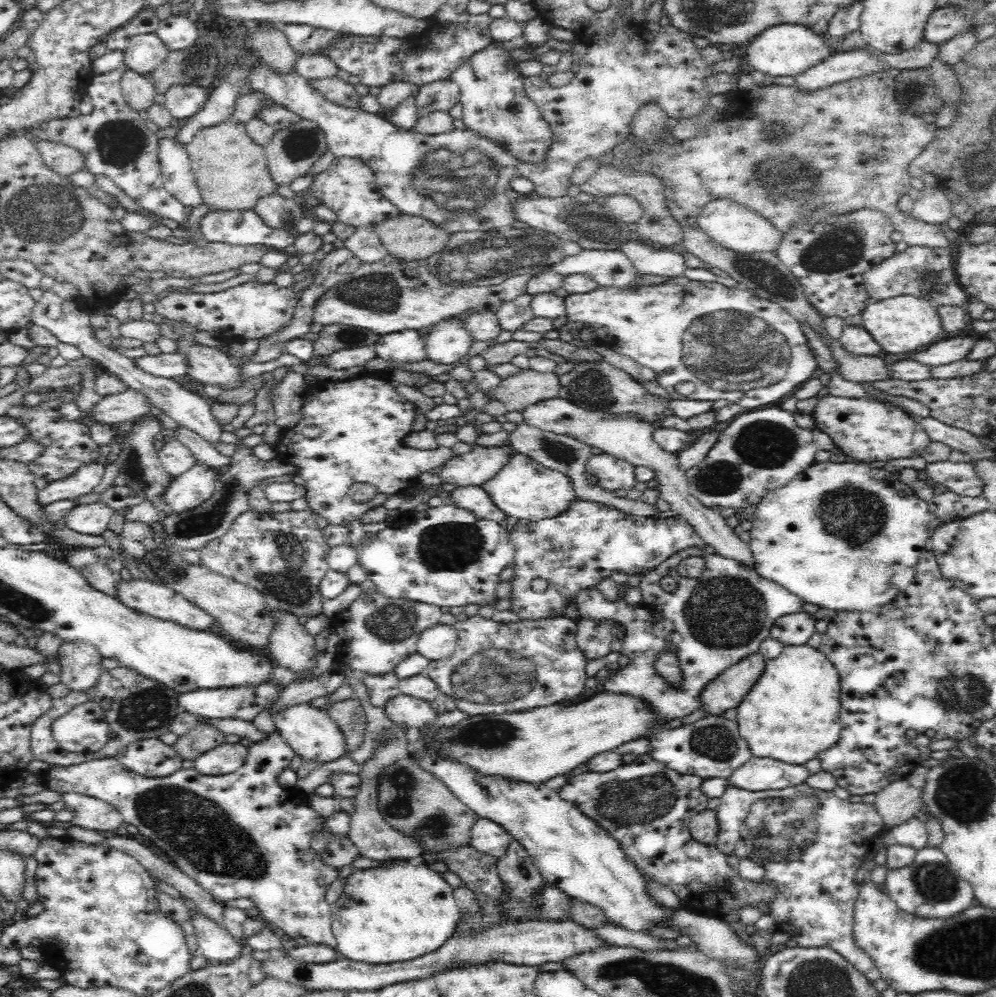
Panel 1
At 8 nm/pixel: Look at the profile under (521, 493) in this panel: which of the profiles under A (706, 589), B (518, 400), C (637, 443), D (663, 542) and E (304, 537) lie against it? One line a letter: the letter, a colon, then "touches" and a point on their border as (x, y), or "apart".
A: apart
B: apart
C: apart
D: touches (554, 515)
E: apart

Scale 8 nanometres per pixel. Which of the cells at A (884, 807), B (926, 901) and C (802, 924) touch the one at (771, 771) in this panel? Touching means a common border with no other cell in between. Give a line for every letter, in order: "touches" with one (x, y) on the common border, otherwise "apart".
A: apart
B: apart
C: touches (763, 789)

